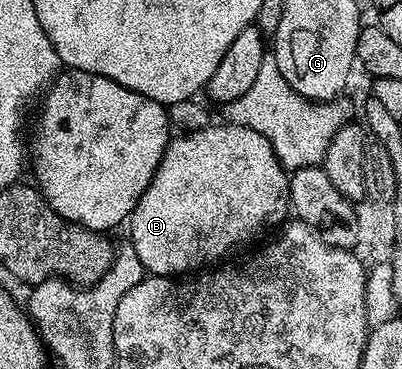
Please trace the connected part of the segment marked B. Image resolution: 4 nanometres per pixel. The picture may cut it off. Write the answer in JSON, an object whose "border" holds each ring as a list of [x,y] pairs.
{"border":[[[221,121],[218,127],[210,125],[205,128],[199,128],[197,131],[181,133],[177,136],[170,138],[167,149],[161,158],[159,169],[151,181],[151,185],[147,185],[143,197],[138,201],[137,207],[130,213],[127,220],[127,228],[129,227],[128,242],[132,243],[135,253],[139,253],[139,261],[143,261],[146,272],[149,275],[181,277],[186,273],[197,273],[202,269],[208,268],[210,265],[220,264],[224,260],[221,259],[224,255],[231,254],[236,247],[241,247],[248,239],[255,238],[264,227],[274,226],[273,228],[276,228],[278,225],[284,224],[291,211],[289,206],[290,172],[281,166],[281,162],[277,160],[277,154],[271,145],[271,141],[267,141],[267,137],[263,137],[263,133],[255,133],[255,129],[247,129],[243,125]]]}

